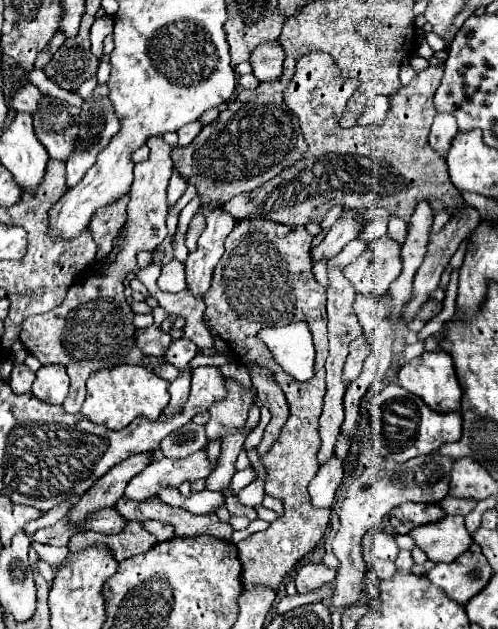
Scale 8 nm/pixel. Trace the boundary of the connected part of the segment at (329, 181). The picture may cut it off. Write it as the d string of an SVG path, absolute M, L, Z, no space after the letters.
M313 51L297 61L295 77L285 89L283 99L285 105L297 113L309 151L273 181L233 197L221 209L231 213L235 221L267 219L283 225L321 223L327 211L337 205L345 209L383 207L385 211L395 211L395 215L407 223L419 201L427 201L433 213L445 209L451 217L465 211L461 193L449 181L445 159L427 143L429 127L435 117L433 95L441 83L443 67L429 65L415 75L407 87L391 95L391 109L381 125L355 125L353 129L341 129L339 117L343 109L339 109L339 105L331 107L331 101L339 101L339 95L335 95L339 93L339 77L341 69L333 63L333 57L323 51Z

